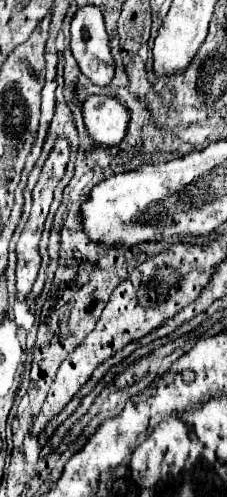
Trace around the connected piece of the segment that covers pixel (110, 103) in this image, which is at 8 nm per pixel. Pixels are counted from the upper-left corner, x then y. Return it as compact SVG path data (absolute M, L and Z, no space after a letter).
M92 95L82 105L84 127L96 145L114 147L126 135L128 109L114 97Z

